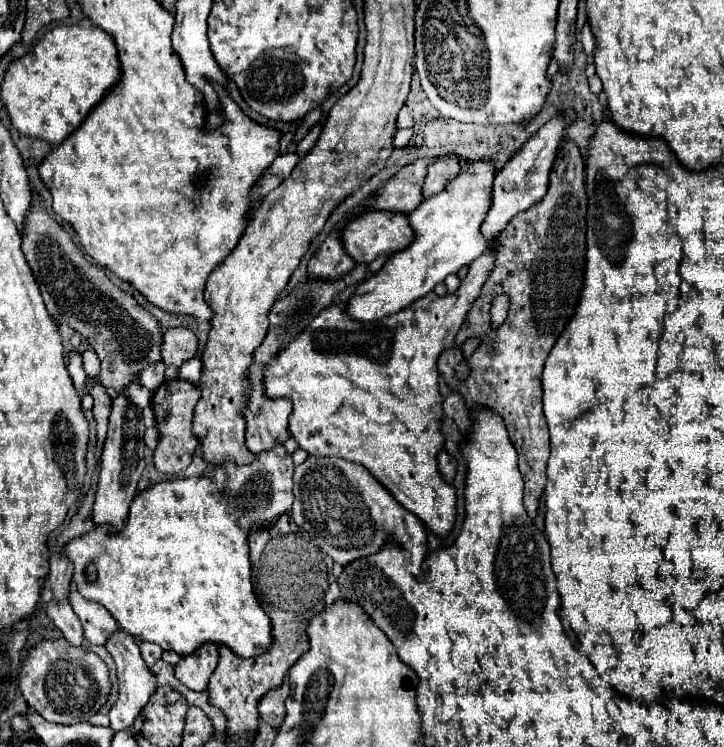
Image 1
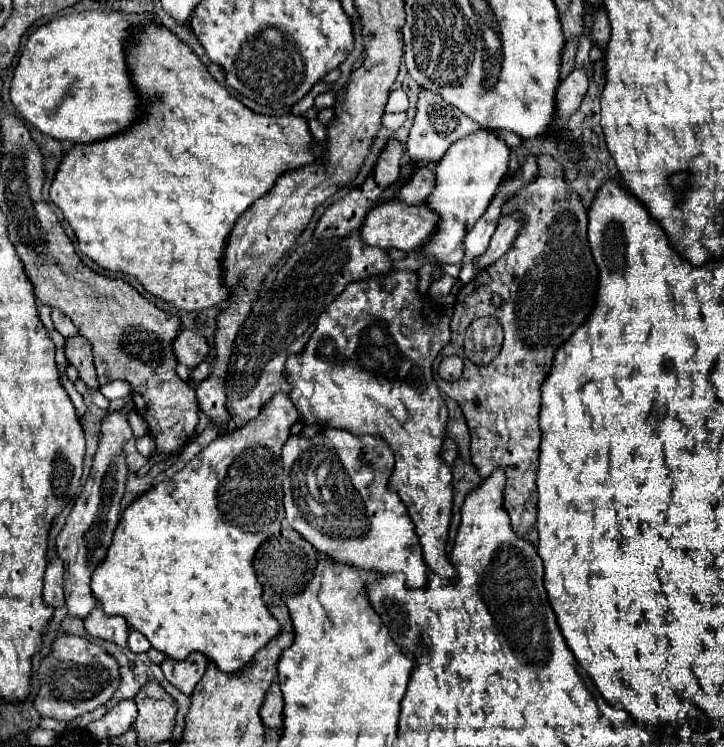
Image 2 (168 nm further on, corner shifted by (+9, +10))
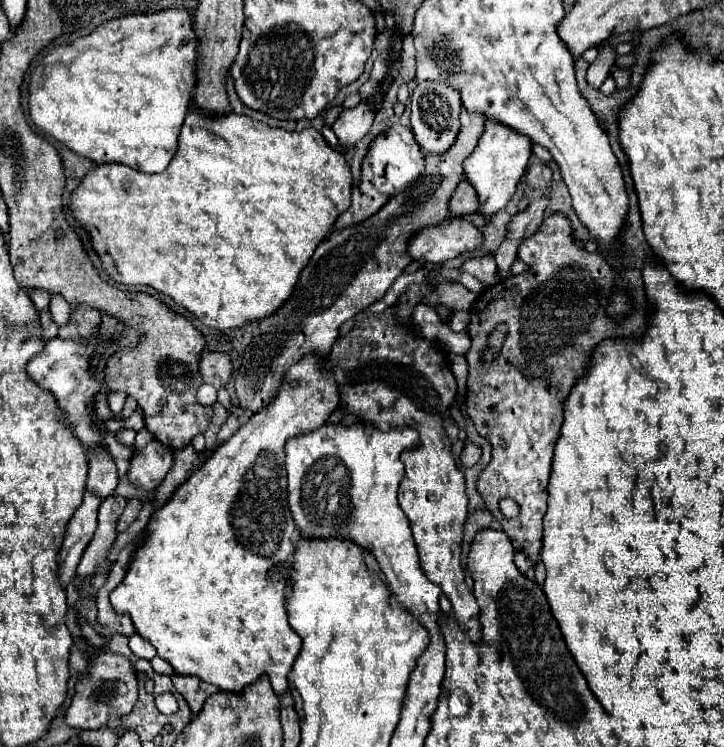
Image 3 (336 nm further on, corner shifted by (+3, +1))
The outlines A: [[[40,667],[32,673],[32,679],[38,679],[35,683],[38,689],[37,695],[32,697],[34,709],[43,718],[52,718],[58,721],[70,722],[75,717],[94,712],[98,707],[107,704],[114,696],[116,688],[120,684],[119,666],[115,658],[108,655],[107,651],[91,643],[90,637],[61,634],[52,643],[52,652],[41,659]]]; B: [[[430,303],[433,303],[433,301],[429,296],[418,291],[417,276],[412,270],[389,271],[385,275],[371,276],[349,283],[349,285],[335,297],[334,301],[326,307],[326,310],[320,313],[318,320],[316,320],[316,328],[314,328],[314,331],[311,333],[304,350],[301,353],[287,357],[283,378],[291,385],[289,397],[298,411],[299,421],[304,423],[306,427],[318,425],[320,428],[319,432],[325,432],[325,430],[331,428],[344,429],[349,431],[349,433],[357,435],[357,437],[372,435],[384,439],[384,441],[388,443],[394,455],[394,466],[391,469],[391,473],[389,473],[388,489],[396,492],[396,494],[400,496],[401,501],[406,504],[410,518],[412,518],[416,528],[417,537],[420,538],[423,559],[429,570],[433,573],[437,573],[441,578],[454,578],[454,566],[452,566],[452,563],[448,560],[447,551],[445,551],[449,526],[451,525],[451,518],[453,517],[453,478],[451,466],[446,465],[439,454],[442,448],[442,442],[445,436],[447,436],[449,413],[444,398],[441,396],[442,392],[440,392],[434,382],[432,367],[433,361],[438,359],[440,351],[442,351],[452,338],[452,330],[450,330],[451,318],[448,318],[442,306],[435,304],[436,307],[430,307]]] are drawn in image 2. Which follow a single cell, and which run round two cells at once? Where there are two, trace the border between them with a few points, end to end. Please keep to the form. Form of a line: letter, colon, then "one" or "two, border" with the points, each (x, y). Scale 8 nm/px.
A: one
B: one

